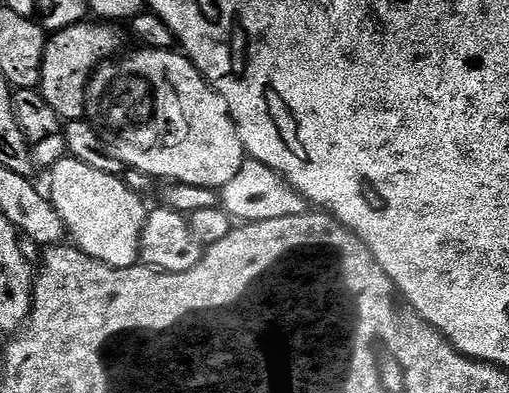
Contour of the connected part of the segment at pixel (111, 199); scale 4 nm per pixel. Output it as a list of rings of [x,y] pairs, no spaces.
[[[68,155],[57,161],[48,170],[49,190],[47,196],[52,201],[55,211],[63,219],[68,236],[76,248],[83,250],[92,261],[102,261],[116,269],[129,269],[138,264],[141,255],[141,236],[147,216],[147,208],[141,202],[141,197],[122,178],[115,173],[95,171],[95,167],[87,167],[79,159]]]

